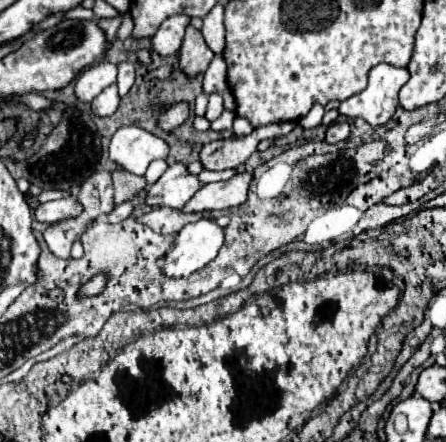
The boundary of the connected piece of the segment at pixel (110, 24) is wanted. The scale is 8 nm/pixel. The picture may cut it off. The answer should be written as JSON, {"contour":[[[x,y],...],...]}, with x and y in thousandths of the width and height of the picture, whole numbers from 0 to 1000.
{"contour":[[[260,38],[260,43],[224,43],[220,48],[220,61],[229,61],[229,70],[238,70],[238,93],[242,97],[256,93],[260,70],[269,61],[269,48],[274,48],[274,38]]]}

